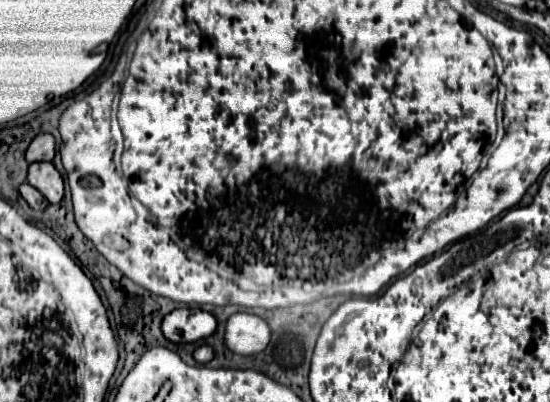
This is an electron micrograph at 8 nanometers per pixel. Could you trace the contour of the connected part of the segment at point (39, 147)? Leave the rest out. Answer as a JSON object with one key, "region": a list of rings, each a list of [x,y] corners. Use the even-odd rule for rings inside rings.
{"region":[[[39,134],[27,148],[25,156],[27,162],[41,162],[41,160],[51,162],[55,156],[55,138],[51,134]]]}

